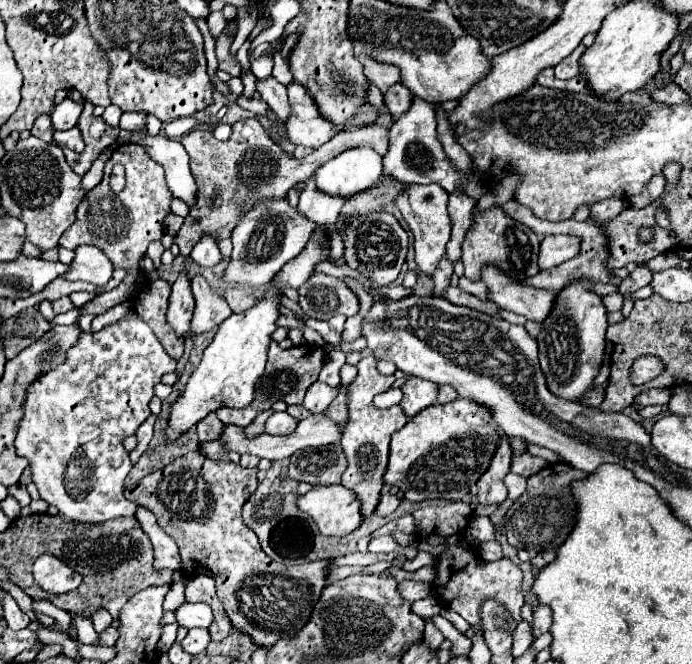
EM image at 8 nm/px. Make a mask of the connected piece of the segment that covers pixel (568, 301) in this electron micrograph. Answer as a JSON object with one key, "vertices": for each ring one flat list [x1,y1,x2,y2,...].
{"vertices":[[574,280,556,294,554,306,546,320,542,322,540,334,536,336,540,350,540,366,546,376,548,388,566,400,576,400,582,396,596,378,602,352,606,346,606,326,608,310,604,308,602,296,588,288,588,280]]}

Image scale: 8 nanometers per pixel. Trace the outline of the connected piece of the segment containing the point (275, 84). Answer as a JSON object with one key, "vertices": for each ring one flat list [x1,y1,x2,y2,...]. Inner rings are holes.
{"vertices":[[268,76,264,80,258,80,256,82,256,88,262,96,262,100,276,112,276,116,280,120,286,120,288,114,290,114,290,108,288,108,288,96,286,96,286,86,280,84,274,76]]}

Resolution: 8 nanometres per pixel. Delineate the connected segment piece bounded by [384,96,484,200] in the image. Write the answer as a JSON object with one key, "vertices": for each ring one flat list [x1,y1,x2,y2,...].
{"vertices":[[414,98,412,108,398,118,390,128,390,146,384,156,384,172,400,180,402,184,440,184,446,192,462,190,472,198,480,198,484,194,482,182,464,180,448,162,440,140,436,138,436,112,434,106,422,98]]}

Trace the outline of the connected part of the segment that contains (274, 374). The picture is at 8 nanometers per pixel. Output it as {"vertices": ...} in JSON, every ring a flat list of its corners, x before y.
{"vertices":[[276,342,274,346,270,346,268,350,268,364,266,364,266,372,264,376,260,378,260,384,258,384,258,392,256,392,256,400,248,406,248,408,242,408,242,410,232,410,232,408,218,408,216,414,218,418,226,424,226,422,232,422,232,424,240,424,240,426,248,426,252,424,252,420,268,410,272,406,272,396,276,392,276,398,282,398,286,400,288,404,302,404,302,398,308,390,310,384,314,384,318,380,318,374,322,370,322,364,326,360,326,352,324,348,320,346,314,346,314,344,304,344,304,346,294,346,290,350,282,350]]}

